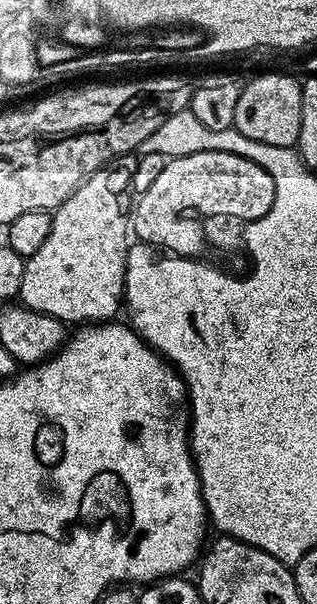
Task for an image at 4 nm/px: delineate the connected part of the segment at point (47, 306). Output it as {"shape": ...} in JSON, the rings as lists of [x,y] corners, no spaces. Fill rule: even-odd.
{"shape":[[[126,157],[119,158],[117,161],[109,162],[105,167],[99,167],[97,171],[87,176],[74,192],[60,206],[52,211],[51,228],[48,235],[44,239],[44,243],[40,245],[40,249],[32,253],[25,260],[26,268],[24,269],[24,277],[20,282],[19,293],[17,298],[20,300],[21,306],[39,311],[45,315],[51,315],[67,325],[97,325],[103,321],[110,321],[115,318],[114,315],[124,303],[124,292],[126,289],[126,253],[128,250],[128,242],[126,243],[126,235],[128,239],[128,203],[126,207],[126,194],[130,191],[130,178],[134,175],[134,167],[129,163],[130,159]]]}

